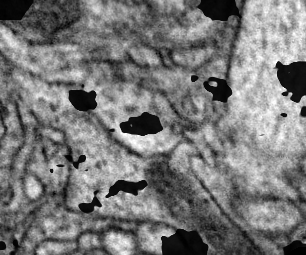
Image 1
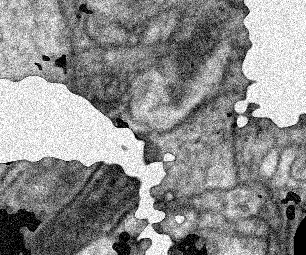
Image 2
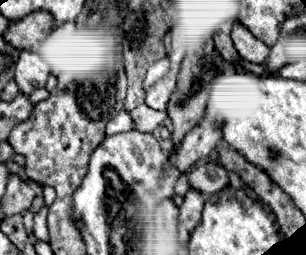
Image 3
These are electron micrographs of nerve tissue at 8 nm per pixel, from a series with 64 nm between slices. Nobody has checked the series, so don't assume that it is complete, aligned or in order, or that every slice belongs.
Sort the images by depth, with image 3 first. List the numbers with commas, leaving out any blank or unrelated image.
3, 2, 1

